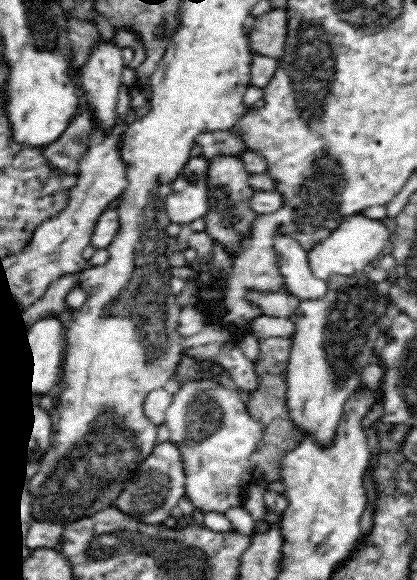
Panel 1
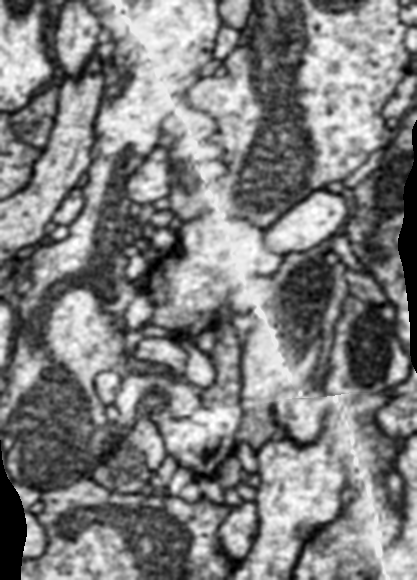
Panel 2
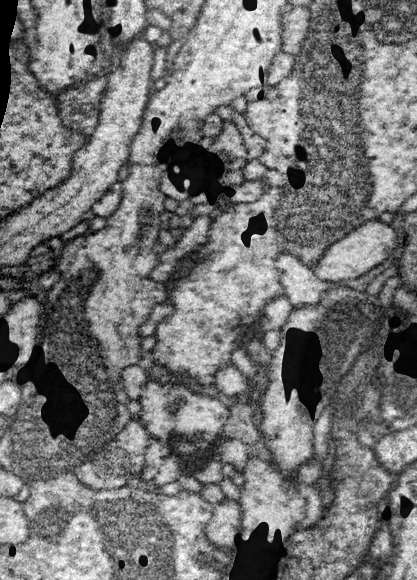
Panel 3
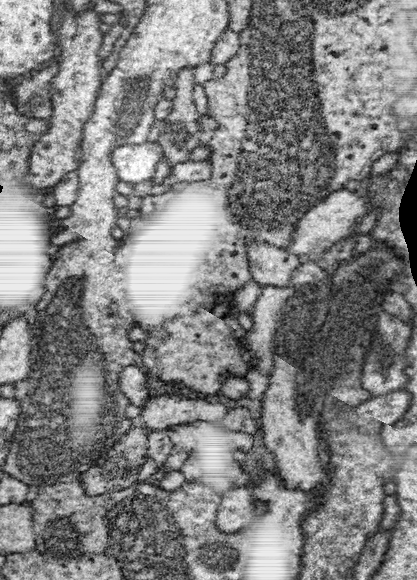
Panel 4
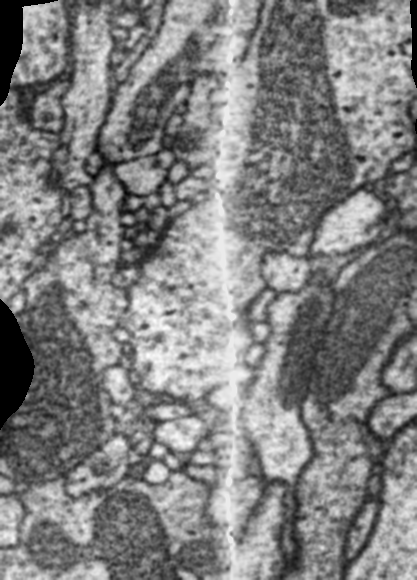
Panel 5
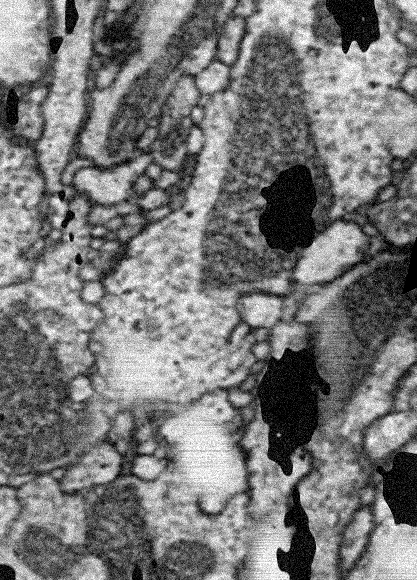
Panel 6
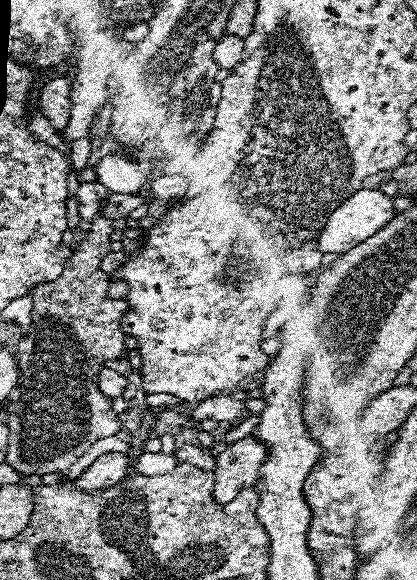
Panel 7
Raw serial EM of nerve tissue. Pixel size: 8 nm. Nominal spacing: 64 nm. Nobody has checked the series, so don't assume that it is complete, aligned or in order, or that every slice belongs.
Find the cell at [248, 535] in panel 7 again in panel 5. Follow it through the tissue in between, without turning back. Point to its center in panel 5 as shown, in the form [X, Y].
[93, 570]

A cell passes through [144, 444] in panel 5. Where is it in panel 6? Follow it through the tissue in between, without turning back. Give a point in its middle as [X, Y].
[122, 424]

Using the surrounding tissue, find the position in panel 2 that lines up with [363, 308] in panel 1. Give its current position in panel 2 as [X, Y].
[313, 282]

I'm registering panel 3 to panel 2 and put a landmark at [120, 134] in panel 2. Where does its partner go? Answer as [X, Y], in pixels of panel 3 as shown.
[165, 129]

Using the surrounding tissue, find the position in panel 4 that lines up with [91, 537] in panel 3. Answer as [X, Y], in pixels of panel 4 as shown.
[101, 542]

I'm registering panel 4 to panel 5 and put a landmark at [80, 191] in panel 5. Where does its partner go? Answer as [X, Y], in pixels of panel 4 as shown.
[67, 176]

